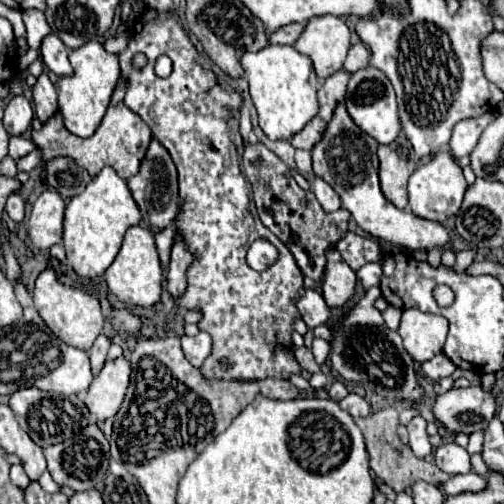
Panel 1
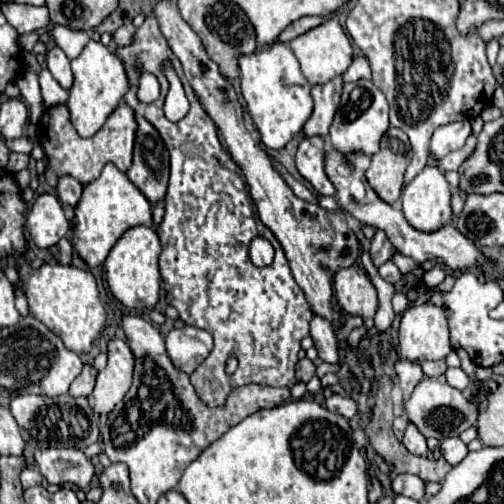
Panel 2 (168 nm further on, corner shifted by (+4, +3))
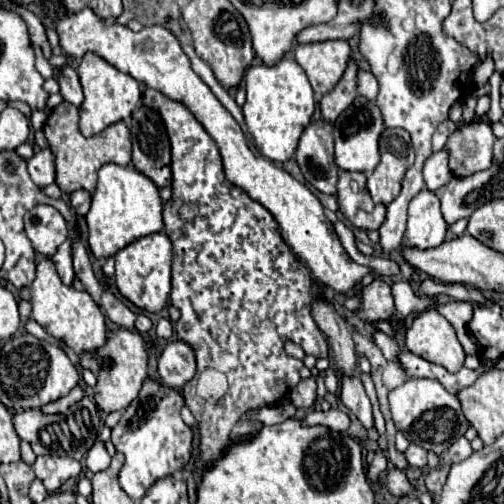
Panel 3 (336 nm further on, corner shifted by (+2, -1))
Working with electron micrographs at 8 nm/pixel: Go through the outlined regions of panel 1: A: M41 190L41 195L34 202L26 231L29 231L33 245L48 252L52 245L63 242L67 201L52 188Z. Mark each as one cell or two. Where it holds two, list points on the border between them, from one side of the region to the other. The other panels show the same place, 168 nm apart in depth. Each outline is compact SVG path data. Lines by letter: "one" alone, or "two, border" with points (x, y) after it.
A: one

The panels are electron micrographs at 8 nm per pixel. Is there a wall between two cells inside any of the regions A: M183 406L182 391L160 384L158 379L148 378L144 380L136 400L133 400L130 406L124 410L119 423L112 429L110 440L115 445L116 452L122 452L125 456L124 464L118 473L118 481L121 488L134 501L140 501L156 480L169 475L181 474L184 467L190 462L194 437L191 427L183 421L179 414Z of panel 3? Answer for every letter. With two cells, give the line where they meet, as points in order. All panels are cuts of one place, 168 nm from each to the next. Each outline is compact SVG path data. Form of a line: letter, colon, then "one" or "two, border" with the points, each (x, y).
A: one

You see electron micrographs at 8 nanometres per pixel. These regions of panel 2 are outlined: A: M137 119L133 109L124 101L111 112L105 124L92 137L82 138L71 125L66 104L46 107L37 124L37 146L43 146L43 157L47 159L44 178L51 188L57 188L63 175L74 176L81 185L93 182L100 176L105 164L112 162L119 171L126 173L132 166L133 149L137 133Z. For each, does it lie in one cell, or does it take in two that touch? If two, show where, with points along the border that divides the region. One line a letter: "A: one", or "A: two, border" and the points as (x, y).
A: one

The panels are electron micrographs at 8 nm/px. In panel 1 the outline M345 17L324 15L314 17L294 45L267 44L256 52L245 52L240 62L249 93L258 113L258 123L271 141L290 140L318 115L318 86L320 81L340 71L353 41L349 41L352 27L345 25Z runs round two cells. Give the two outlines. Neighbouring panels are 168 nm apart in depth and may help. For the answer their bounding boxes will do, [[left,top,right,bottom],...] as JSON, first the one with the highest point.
[[293,15,353,81],[240,44,318,141]]

